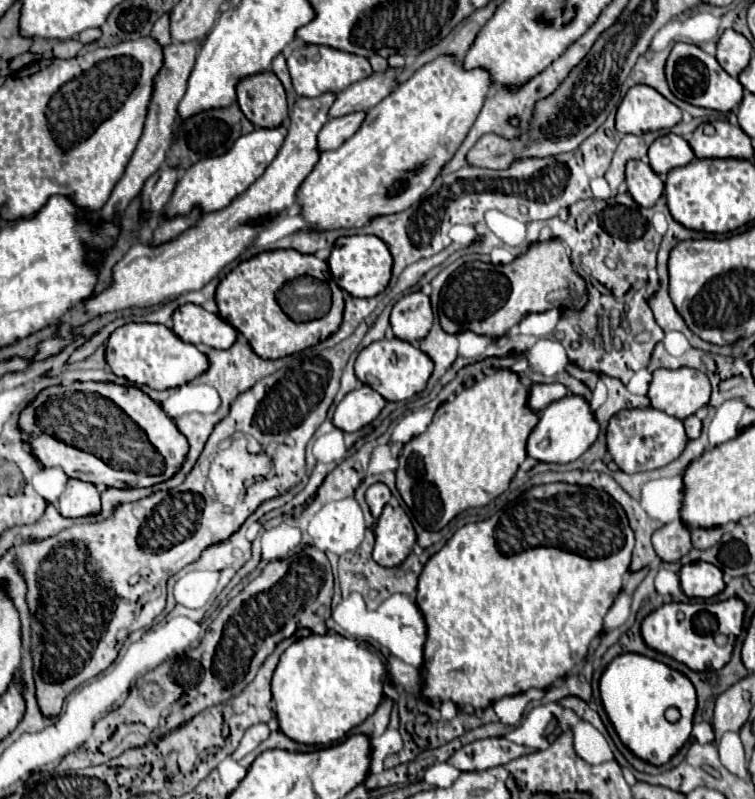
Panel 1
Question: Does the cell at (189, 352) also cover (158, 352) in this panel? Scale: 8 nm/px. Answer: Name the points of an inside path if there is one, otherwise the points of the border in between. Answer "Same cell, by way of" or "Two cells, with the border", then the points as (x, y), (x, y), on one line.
Same cell, by way of (173, 350)

